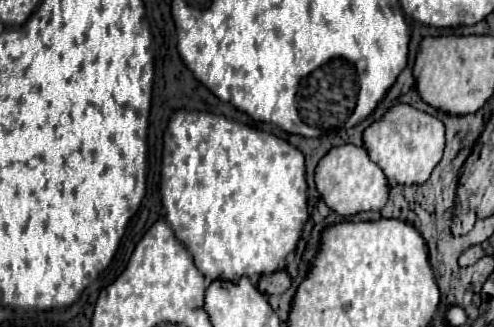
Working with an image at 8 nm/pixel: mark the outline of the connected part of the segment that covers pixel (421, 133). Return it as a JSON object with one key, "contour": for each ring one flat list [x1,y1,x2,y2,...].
{"contour":[[396,104,380,122,364,130,364,146,370,160,384,170,390,184,424,184,442,160,444,124,408,104]]}

